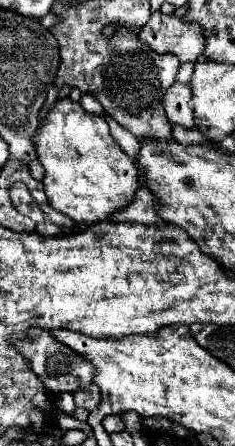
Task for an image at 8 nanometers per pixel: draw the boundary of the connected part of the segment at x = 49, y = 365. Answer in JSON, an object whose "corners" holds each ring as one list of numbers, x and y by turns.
{"corners":[[49,333,39,335,35,343,23,343,23,355,31,359,31,367,35,367,35,373,43,379,43,383,47,383,47,389,51,389,51,393,63,393,63,391,75,393,75,391,87,389,93,383,95,367,87,363,83,355,77,355,75,351,71,351,71,347,63,345]]}

